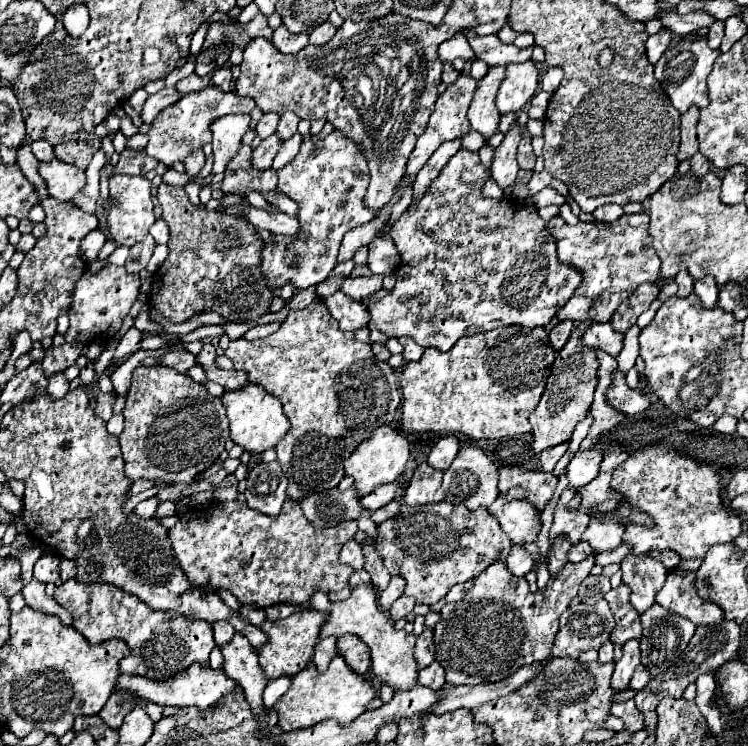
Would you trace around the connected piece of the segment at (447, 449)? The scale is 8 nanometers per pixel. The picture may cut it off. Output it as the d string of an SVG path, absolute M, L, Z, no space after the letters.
M454 436L442 438L442 440L432 448L432 452L428 454L428 464L430 464L434 470L442 470L442 472L448 470L450 464L452 464L452 460L454 460L456 454L458 454L458 448L460 448L458 438L454 438Z

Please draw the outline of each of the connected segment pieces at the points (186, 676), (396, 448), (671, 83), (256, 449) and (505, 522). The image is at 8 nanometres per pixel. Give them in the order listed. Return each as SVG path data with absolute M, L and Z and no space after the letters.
M200 664L190 666L188 670L184 670L182 674L176 674L176 678L170 678L168 682L152 682L150 678L140 678L140 676L128 676L128 674L120 674L118 682L116 682L116 690L130 690L140 698L152 700L160 706L196 706L200 710L212 708L216 706L226 694L232 694L236 688L236 682L232 682L232 678L228 678L224 674L224 670L212 670L212 668L202 668Z
M380 426L378 430L372 432L368 440L364 440L356 448L354 454L350 454L350 458L344 460L344 472L346 476L354 478L354 488L358 492L358 498L362 498L372 490L376 490L378 486L394 482L404 472L408 458L410 458L410 442L404 438L404 434L400 434L392 426Z
M696 38L696 40L682 40L680 44L668 48L662 54L662 58L656 62L654 76L678 112L686 112L692 104L696 104L698 108L708 106L710 98L708 98L706 78L712 72L712 66L714 66L714 60L718 58L718 54L720 54L720 50L712 50L708 46L706 38Z
M248 384L244 390L234 390L234 392L224 392L222 396L228 420L230 420L230 438L240 444L244 450L252 454L262 454L270 448L276 446L288 432L288 418L284 416L282 402L278 396L266 394L262 386Z
M502 496L488 506L490 514L500 522L504 534L512 540L512 544L526 546L536 542L540 530L542 530L542 520L538 510L524 500L506 500Z

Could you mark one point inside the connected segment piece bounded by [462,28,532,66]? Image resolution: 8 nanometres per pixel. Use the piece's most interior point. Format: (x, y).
(491, 49)

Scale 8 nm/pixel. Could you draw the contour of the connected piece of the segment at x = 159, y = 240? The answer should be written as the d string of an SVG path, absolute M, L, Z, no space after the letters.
M158 218L156 222L154 222L154 226L150 228L150 234L152 234L152 238L156 240L156 244L166 244L168 242L168 226Z

